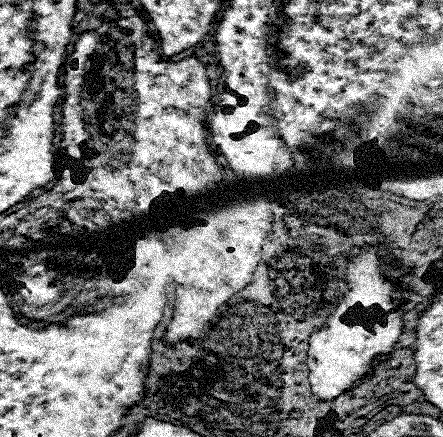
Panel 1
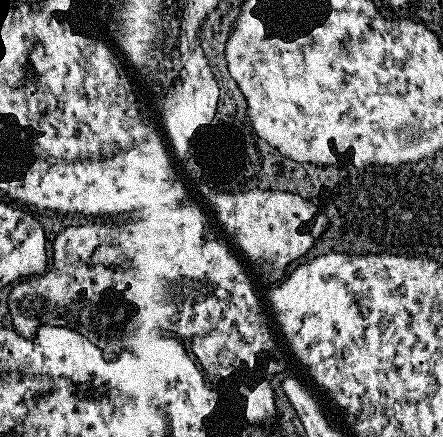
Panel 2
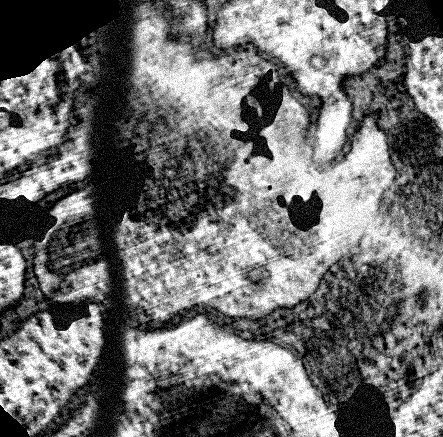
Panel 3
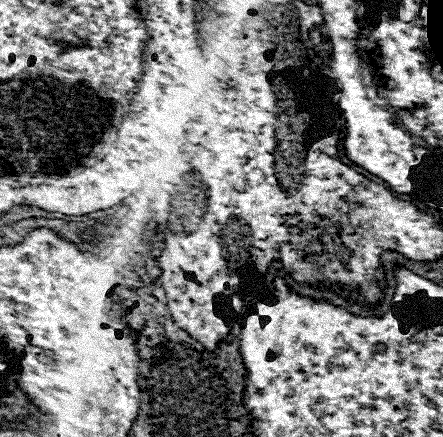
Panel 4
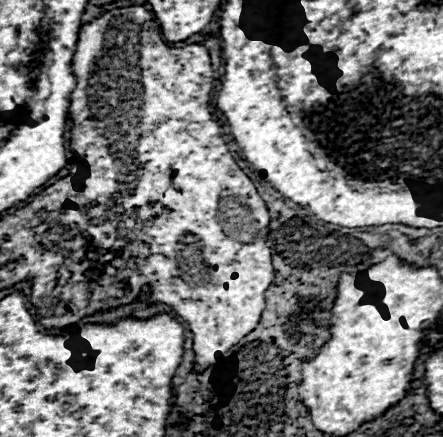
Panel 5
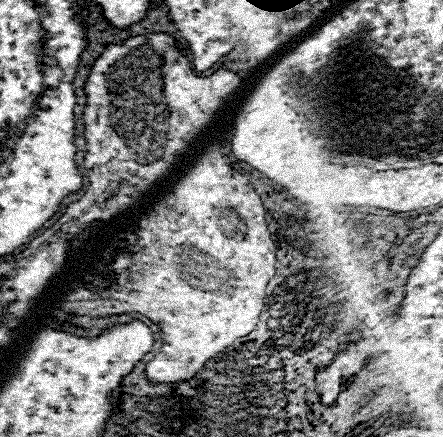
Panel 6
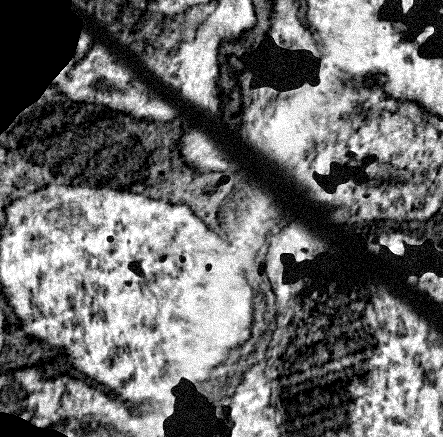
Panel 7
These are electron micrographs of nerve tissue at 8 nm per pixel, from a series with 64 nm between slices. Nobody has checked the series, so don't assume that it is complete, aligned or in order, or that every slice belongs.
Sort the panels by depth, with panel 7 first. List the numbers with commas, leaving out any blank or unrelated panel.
7, 2, 4, 5, 1, 6, 3

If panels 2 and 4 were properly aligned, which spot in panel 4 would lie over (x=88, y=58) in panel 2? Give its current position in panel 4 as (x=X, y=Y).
(x=46, y=47)

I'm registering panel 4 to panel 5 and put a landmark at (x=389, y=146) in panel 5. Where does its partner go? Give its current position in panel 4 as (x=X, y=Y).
(x=34, y=138)

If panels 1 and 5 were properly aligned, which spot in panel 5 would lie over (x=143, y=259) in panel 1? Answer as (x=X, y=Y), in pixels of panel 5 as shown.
(x=165, y=292)

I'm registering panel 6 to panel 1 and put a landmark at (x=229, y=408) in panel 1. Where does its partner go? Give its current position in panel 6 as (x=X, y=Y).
(x=228, y=432)

